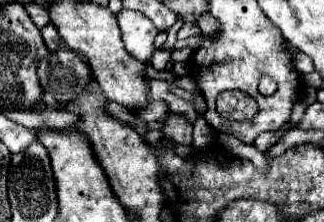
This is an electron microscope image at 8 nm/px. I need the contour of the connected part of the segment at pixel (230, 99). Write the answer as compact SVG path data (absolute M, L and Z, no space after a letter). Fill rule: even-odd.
M228 90L218 96L218 114L226 120L248 122L256 116L256 112L258 112L256 100L244 92Z

